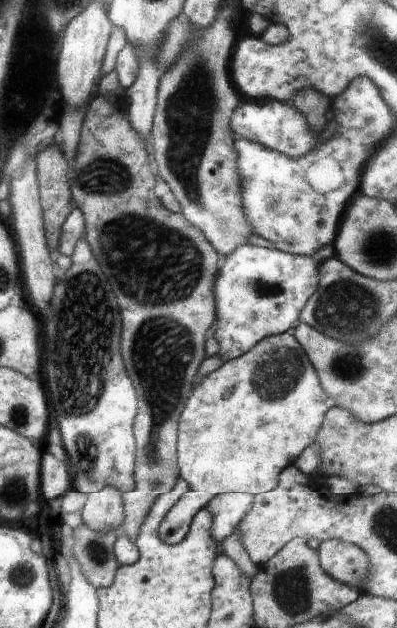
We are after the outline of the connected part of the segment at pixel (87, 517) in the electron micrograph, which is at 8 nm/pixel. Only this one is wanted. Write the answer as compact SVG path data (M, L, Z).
M103 487L97 493L87 494L87 503L82 509L82 521L93 531L116 531L120 534L125 519L123 497L113 487Z

